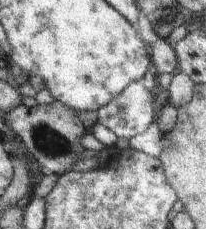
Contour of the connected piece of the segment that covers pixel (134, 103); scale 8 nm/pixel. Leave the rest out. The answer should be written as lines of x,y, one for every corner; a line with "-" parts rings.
138,80
97,111
98,122
118,137
131,140
154,123
154,95

